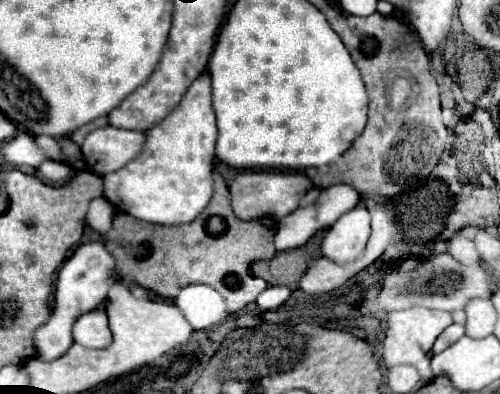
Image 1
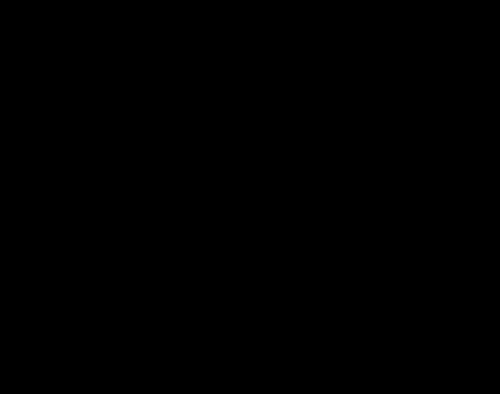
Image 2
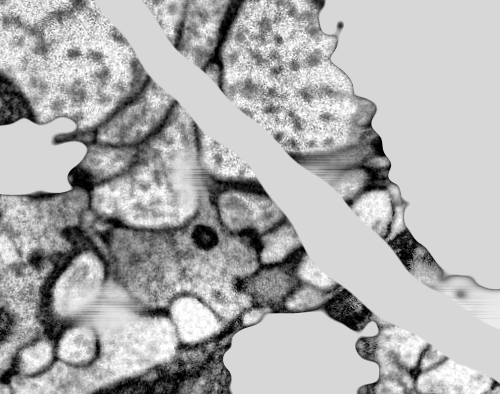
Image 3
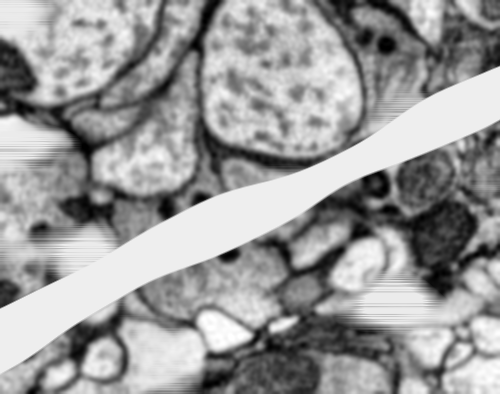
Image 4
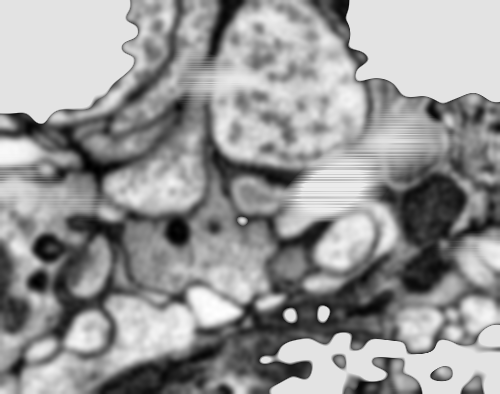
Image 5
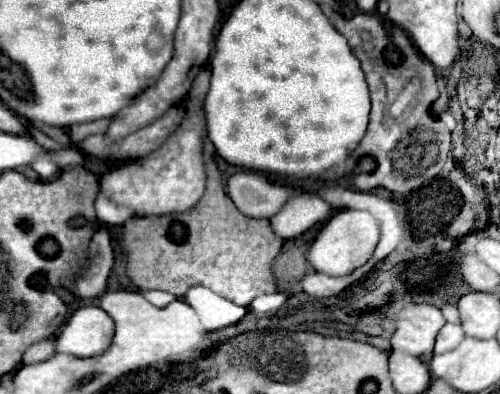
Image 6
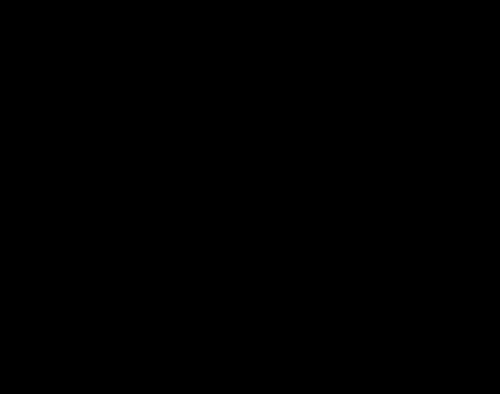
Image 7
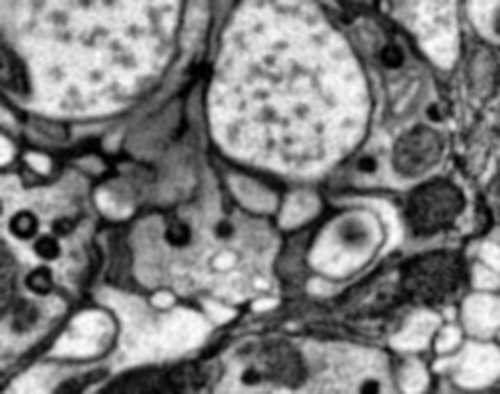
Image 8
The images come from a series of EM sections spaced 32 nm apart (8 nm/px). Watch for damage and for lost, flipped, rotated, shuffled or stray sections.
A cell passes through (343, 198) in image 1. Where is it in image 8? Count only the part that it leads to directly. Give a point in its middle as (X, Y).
(287, 97)

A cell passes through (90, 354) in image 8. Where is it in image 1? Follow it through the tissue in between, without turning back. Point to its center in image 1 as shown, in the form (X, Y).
(91, 330)

